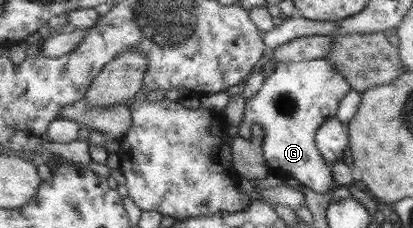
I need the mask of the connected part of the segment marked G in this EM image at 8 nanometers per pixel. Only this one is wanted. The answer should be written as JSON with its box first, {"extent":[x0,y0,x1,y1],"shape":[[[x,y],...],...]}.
{"extent":[238,59,352,193],"shape":[[[329,59],[306,60],[303,62],[275,62],[272,75],[269,75],[260,90],[246,103],[245,118],[238,125],[238,135],[251,139],[251,126],[257,123],[264,132],[262,148],[270,172],[280,178],[295,178],[298,182],[314,192],[328,193],[337,187],[332,166],[327,164],[322,152],[318,149],[316,137],[325,121],[337,116],[341,100],[351,92],[352,86]]]}

